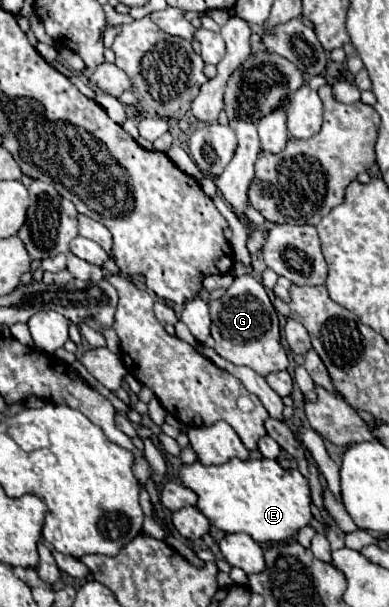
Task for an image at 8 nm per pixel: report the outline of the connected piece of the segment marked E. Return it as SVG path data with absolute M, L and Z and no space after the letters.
M231 459L225 465L203 465L195 461L181 465L179 481L183 487L197 493L195 507L215 523L215 527L225 533L247 533L257 543L291 539L313 519L307 479L297 469L283 469L271 459Z

